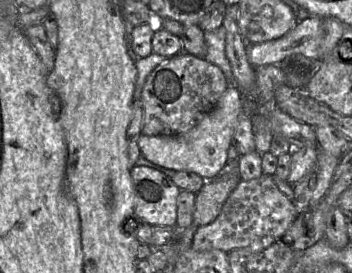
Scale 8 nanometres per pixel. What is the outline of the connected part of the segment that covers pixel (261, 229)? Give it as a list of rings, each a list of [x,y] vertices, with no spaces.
[[[262,174],[256,179],[242,180],[224,203],[218,217],[210,224],[197,228],[191,248],[226,253],[242,248],[261,251],[281,240],[297,216],[293,201],[279,190],[272,175]]]

